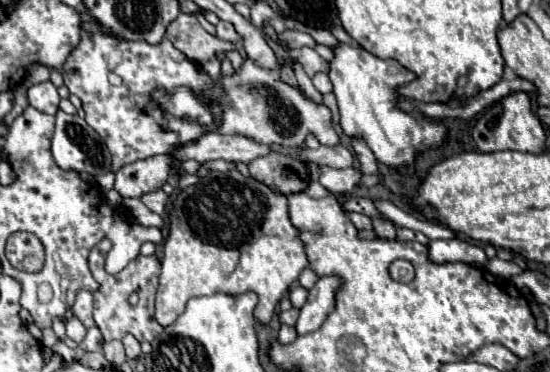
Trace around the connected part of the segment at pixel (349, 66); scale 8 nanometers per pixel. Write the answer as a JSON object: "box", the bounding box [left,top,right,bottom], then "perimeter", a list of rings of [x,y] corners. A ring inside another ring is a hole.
{"box":[329,43,447,167],"perimeter":[[[337,43],[333,47],[333,55],[335,59],[331,59],[329,63],[329,79],[333,83],[333,93],[337,97],[339,103],[339,113],[341,113],[341,129],[345,131],[345,135],[349,137],[363,137],[369,145],[369,149],[375,153],[375,157],[385,163],[385,165],[393,165],[393,167],[401,167],[405,163],[411,163],[415,157],[415,151],[423,151],[425,147],[431,145],[441,145],[443,137],[447,133],[447,129],[443,125],[437,123],[427,123],[421,117],[413,117],[409,113],[401,113],[395,107],[397,101],[397,93],[395,89],[399,85],[405,85],[409,81],[415,79],[415,75],[411,71],[407,71],[399,61],[395,59],[377,59],[375,55],[371,55],[369,51],[365,51],[363,47],[355,45],[355,43]]]}

